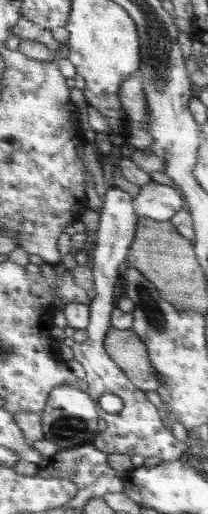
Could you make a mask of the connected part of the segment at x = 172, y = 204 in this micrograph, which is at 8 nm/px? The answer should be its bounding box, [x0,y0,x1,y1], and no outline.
[134,182,188,221]

